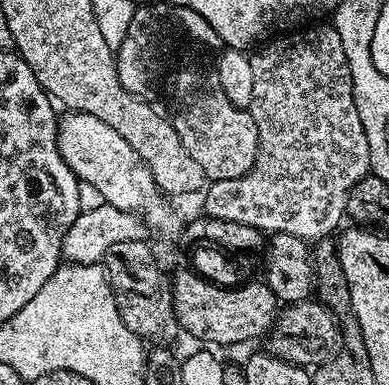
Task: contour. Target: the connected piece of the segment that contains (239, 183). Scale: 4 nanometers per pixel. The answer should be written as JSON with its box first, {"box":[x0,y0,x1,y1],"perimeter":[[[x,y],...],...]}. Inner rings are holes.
{"box":[202,24,371,240],"perimeter":[[[331,24],[319,26],[316,30],[307,29],[311,28],[272,37],[263,44],[268,46],[260,45],[254,51],[256,54],[250,55],[253,94],[249,109],[257,124],[259,151],[255,165],[245,176],[211,182],[206,187],[202,195],[202,213],[206,217],[245,224],[271,234],[292,234],[304,240],[323,238],[326,234],[336,233],[335,225],[345,218],[347,194],[360,180],[368,177],[371,164],[369,140],[357,112],[341,36]]]}

